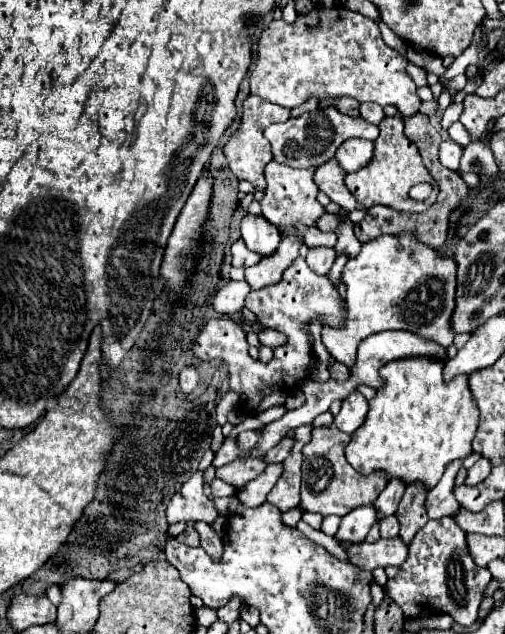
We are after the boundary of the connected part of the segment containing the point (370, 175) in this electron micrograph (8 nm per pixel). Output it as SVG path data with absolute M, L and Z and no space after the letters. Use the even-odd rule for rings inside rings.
M387 116L381 120L379 130L381 132L379 132L379 138L375 140L375 150L373 150L371 162L367 166L363 166L361 170L345 176L347 188L351 190L351 194L357 198L359 206L363 206L363 208L371 208L375 204L385 204L385 206L405 210L405 212L425 212L437 200L439 188L435 188L431 198L427 198L427 200L409 198L409 190L415 184L433 182L433 176L425 168L417 146L403 134L403 118L401 116L391 116L391 118Z

